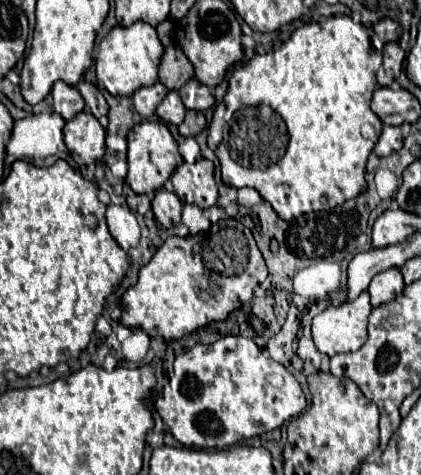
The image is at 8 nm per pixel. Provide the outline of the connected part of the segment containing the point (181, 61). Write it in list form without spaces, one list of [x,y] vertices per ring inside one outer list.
[[[176,45],[166,47],[166,51],[162,55],[162,61],[160,61],[160,67],[158,67],[158,79],[168,89],[180,89],[192,77],[194,77],[192,63],[180,51],[180,47],[176,47]]]

